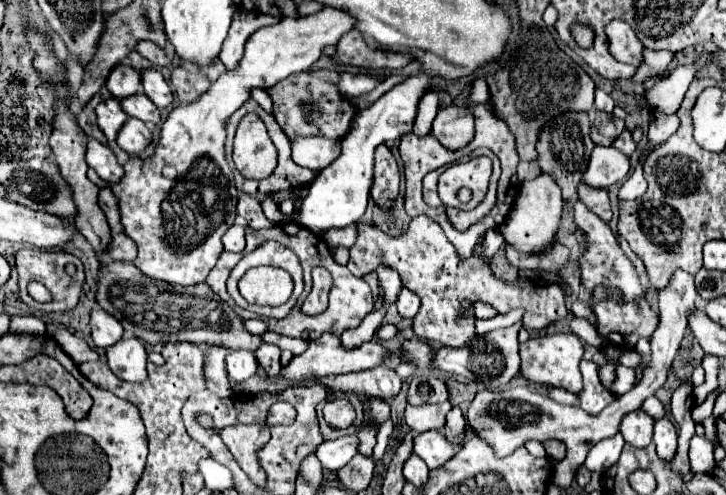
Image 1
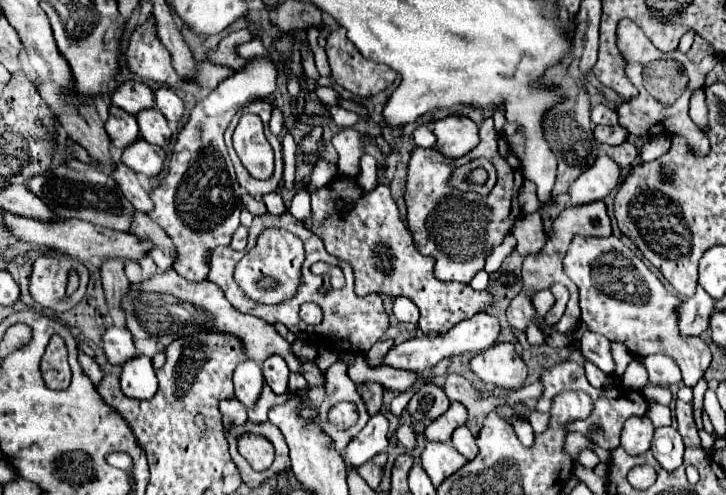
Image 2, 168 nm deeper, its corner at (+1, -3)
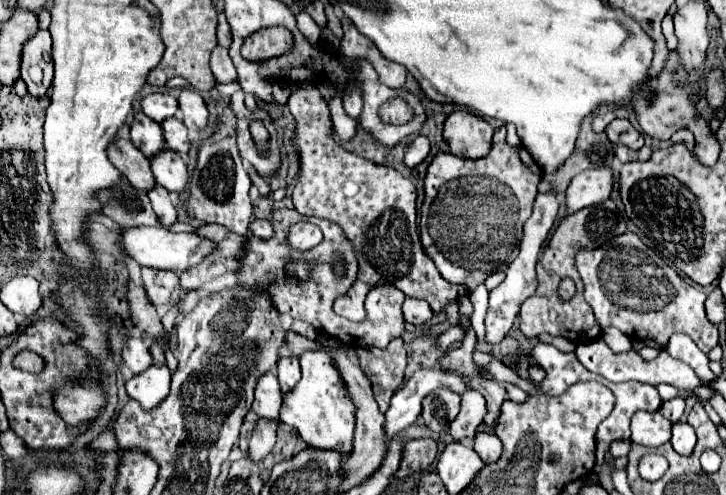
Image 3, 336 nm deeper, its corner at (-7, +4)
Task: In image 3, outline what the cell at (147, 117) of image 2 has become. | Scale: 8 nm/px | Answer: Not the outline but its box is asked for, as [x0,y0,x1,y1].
[160,117,190,153]

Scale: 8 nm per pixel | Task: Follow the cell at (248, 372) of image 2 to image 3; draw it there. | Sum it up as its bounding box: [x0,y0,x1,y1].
[252,371,280,419]

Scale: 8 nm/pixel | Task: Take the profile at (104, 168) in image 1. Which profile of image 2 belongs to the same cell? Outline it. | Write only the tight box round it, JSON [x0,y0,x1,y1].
[112,162,152,214]

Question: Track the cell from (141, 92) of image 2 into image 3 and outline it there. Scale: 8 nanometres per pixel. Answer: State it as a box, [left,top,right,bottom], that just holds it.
[140,91,178,121]

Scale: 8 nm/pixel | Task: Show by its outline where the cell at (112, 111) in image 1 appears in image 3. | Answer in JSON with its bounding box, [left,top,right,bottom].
[130,111,164,157]

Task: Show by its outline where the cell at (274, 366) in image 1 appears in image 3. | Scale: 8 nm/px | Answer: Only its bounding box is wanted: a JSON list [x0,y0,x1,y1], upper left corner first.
[278,357,300,391]

